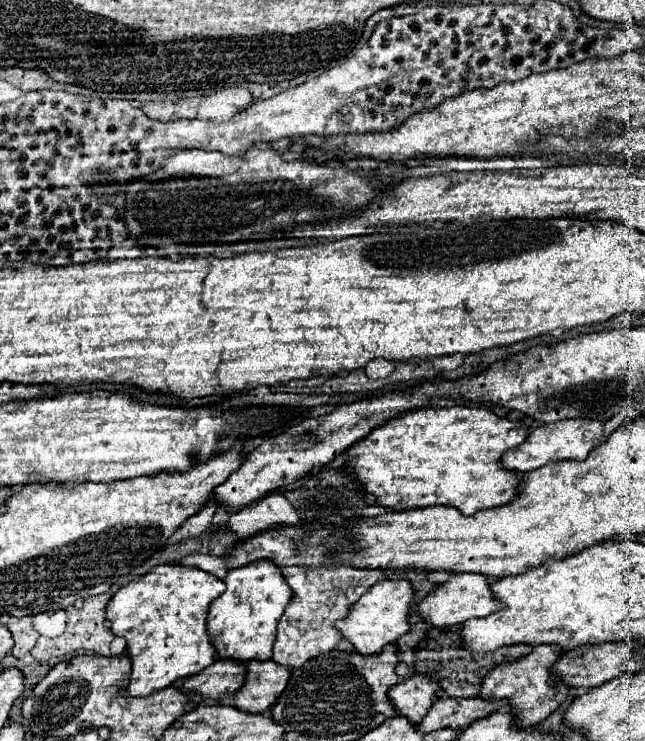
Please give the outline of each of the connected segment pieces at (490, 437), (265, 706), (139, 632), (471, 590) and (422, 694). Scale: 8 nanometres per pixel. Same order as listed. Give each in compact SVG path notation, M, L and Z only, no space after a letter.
M450 406L450 408L422 408L396 416L372 430L364 440L356 442L346 452L346 464L352 468L356 478L362 482L364 490L376 496L378 506L388 510L414 510L426 506L454 506L464 516L476 514L486 508L502 506L518 490L520 476L500 468L500 456L518 446L518 440L526 438L526 428L520 420L508 420L496 416L488 408L470 408L470 406Z
M272 660L248 662L246 680L234 694L234 706L242 712L264 714L282 694L290 678L290 668L280 666Z
M164 564L122 586L106 606L114 636L126 640L132 662L130 684L124 694L150 696L180 678L194 676L210 666L216 652L206 632L208 606L224 592L224 582L214 574L180 564Z
M454 574L450 580L438 584L426 598L418 602L418 612L422 620L434 624L434 626L454 626L462 624L470 618L482 618L488 616L490 612L502 608L502 604L492 596L490 590L490 578L482 574Z
M412 676L388 690L388 700L398 710L400 716L408 718L410 724L420 724L426 716L428 708L436 700L438 686L430 682L430 678Z

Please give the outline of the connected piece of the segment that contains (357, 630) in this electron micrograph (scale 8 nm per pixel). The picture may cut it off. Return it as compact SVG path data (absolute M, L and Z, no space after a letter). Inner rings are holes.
M382 580L374 584L366 594L360 596L354 606L350 606L350 612L344 620L334 622L334 628L354 644L356 652L364 656L378 654L386 644L396 642L402 634L410 630L408 624L408 610L410 610L410 600L412 600L412 586L410 582L392 582L392 580Z

